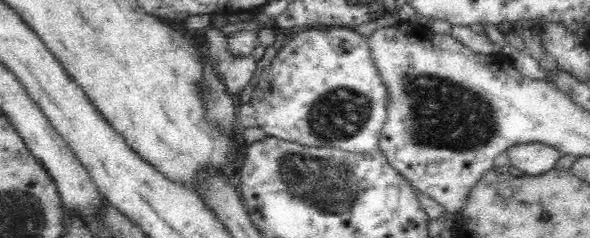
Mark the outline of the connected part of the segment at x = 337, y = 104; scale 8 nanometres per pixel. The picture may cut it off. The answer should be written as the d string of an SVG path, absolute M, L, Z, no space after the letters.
M320 27L287 36L287 39L277 51L277 55L273 58L272 64L263 68L261 78L252 92L250 104L255 108L257 127L263 129L263 132L268 134L268 136L303 146L335 147L347 152L367 154L376 150L381 140L382 129L384 128L383 122L387 118L387 89L385 89L385 83L383 83L383 79L381 79L380 73L377 71L371 57L367 37L360 36L354 28Z

